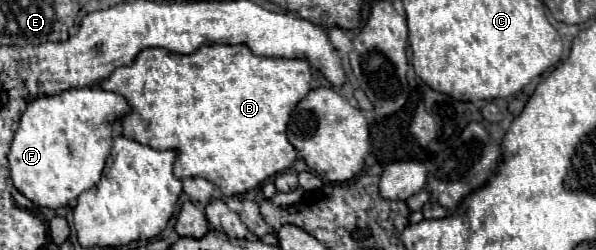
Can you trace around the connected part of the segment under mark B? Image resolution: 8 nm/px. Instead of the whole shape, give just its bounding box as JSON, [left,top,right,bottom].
[97,45,311,197]

